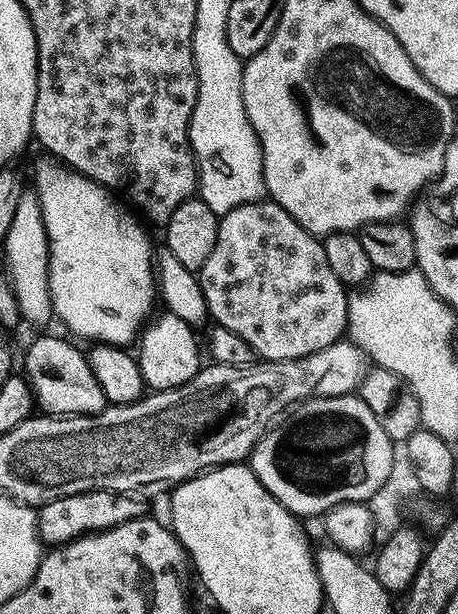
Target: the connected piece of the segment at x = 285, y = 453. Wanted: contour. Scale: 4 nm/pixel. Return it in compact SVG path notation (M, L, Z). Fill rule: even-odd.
M314 395L309 400L299 401L289 410L290 415L290 430L287 431L286 437L290 441L294 441L294 446L291 447L288 442L282 441L278 445L278 450L274 453L274 437L273 432L267 431L262 434L258 439L258 444L254 446L249 458L248 464L250 470L255 473L260 479L260 483L267 489L277 501L299 519L307 519L306 517L314 517L319 515L325 515L330 512L331 509L336 508L337 505L343 505L349 501L356 501L359 503L369 502L370 497L376 491L379 491L380 487L384 486L385 480L388 479L389 471L392 470L393 459L393 447L395 442L390 440L388 435L384 435L384 427L378 422L378 417L372 415L372 411L368 407L368 403L364 403L361 397L357 395L346 395L350 397L326 397L327 395Z

